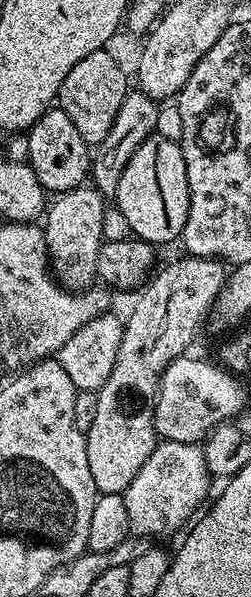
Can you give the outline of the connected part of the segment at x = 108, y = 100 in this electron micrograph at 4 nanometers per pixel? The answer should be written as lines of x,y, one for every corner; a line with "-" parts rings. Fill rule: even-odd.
108,49
90,53
85,59
79,60
70,69
68,76
62,81
58,90
58,107
66,112
69,120
77,127
77,132
89,146
97,146
109,134
116,119
121,102
129,93
127,76

